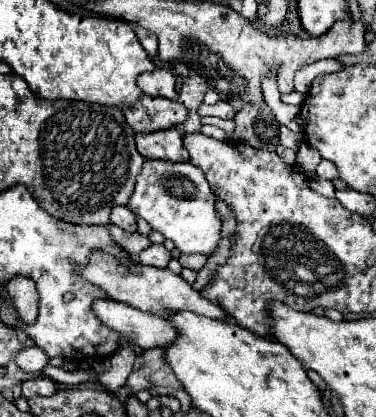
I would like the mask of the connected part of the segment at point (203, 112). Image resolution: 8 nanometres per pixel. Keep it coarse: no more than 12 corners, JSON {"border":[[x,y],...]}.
{"border":[[229,101],[202,104],[201,117],[232,119],[235,110]]}

